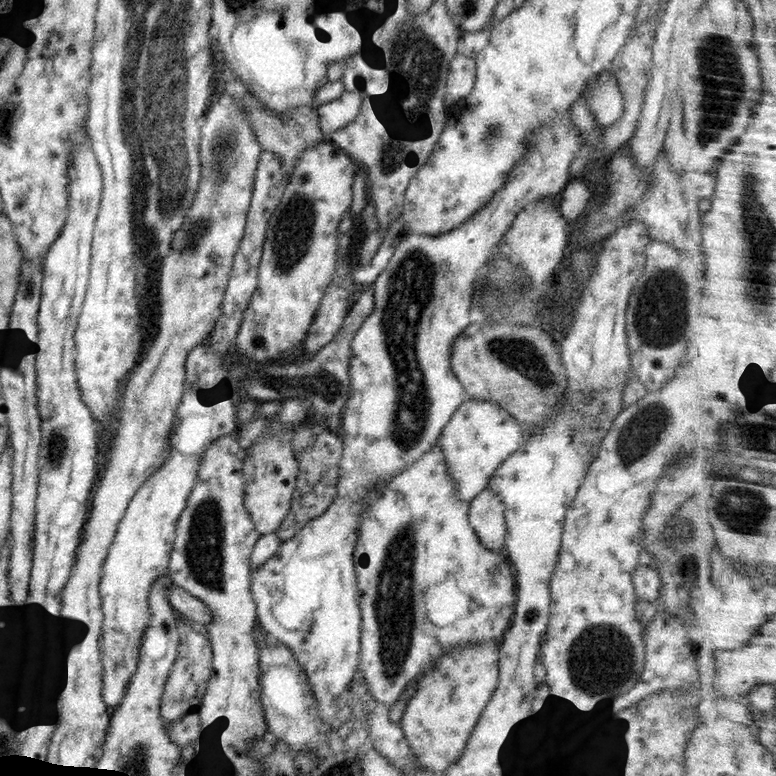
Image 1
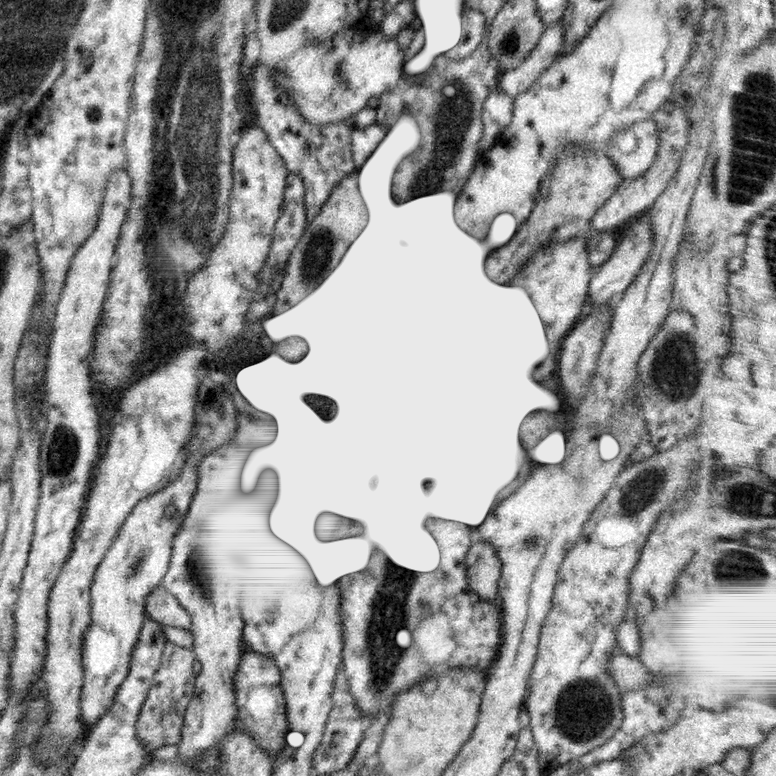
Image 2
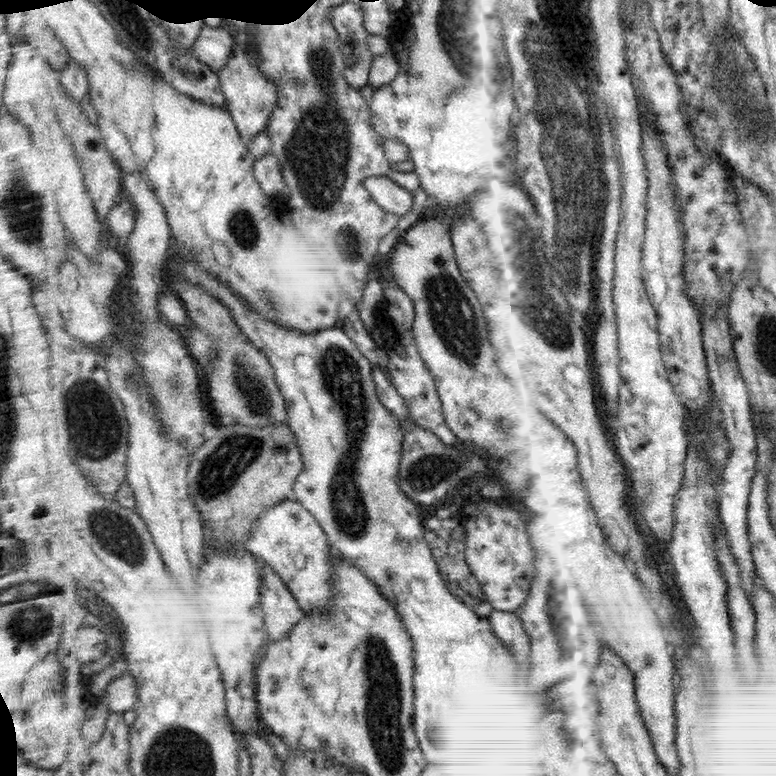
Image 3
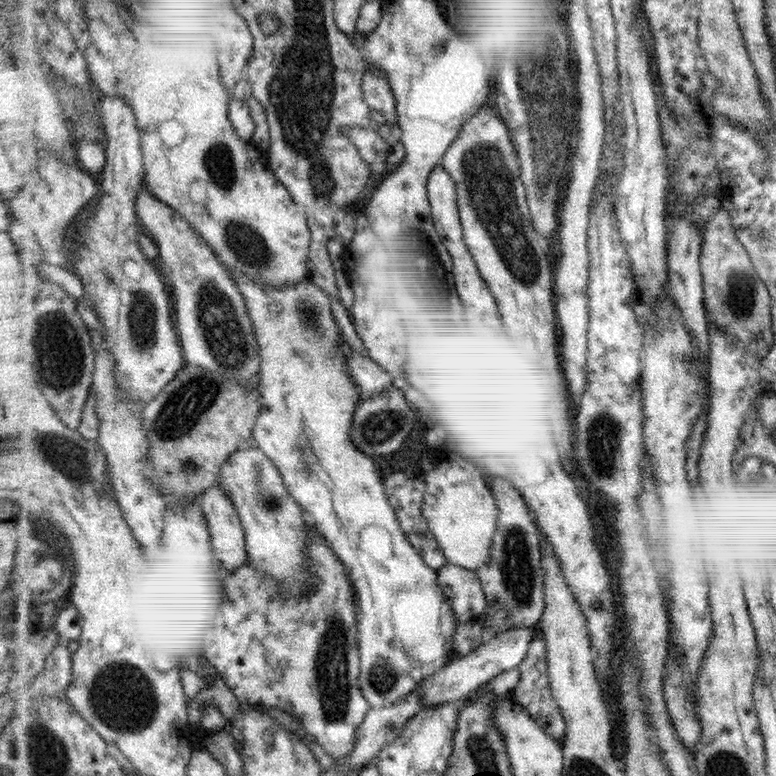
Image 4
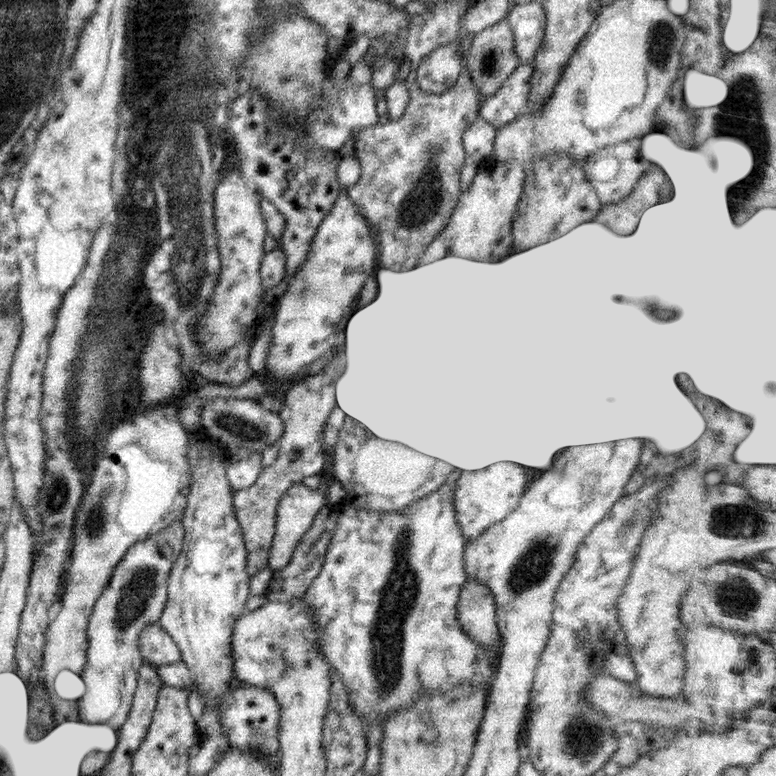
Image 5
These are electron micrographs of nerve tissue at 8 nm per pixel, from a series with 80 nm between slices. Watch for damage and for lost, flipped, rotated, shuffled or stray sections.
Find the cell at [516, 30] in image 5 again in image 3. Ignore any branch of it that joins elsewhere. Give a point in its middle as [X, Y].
[214, 47]

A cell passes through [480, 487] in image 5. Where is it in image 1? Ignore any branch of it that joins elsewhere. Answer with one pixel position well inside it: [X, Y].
[479, 436]

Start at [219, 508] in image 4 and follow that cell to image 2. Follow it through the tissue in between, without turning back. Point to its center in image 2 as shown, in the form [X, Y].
[483, 565]

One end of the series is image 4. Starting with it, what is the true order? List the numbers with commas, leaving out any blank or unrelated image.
4, 3, 1, 2, 5

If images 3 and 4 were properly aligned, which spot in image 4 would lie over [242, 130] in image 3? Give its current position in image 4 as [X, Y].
[226, 69]

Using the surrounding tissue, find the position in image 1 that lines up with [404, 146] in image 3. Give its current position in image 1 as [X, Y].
[329, 61]

